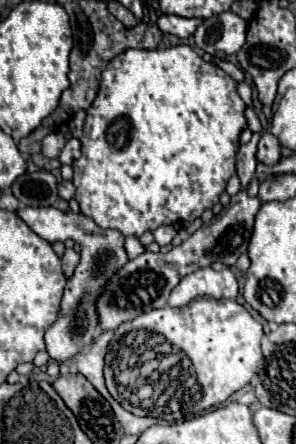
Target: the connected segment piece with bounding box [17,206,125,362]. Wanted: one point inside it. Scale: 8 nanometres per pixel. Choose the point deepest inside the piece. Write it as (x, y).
(75, 326)

